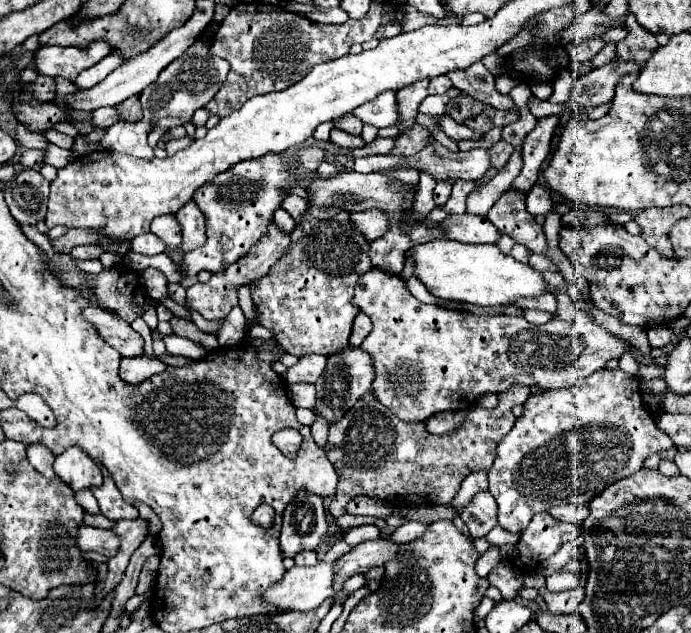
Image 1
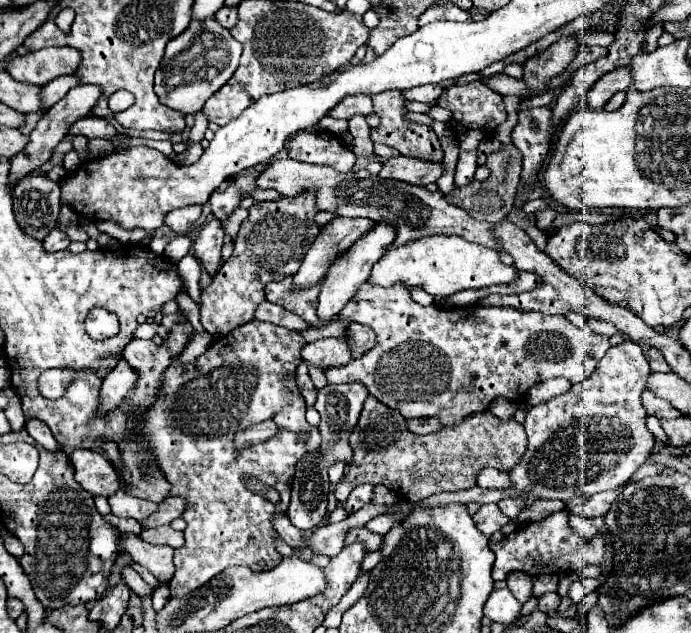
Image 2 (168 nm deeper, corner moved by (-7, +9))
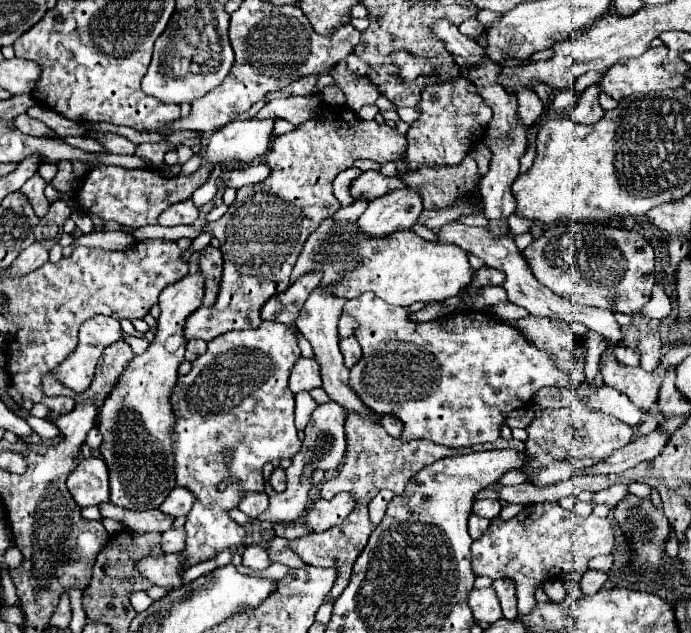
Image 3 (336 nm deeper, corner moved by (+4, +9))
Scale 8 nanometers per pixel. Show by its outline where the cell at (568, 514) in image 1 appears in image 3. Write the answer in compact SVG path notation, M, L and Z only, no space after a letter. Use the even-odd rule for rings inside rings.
M615 484L615 486L611 486L611 488L605 488L605 490L597 492L595 498L593 498L593 504L605 504L607 508L615 508L627 494L629 494L627 486Z

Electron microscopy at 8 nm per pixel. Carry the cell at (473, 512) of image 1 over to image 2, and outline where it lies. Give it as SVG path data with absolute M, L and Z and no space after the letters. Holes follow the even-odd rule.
M492 502L492 504L480 506L480 510L474 514L474 522L476 522L478 530L490 538L494 532L502 530L510 520L500 512L498 504Z

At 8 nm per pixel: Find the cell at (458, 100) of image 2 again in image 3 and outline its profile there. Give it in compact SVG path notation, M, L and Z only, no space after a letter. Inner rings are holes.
M463 76L425 86L415 108L419 110L419 118L411 122L407 132L407 170L419 170L421 166L457 166L467 156L471 146L485 134L491 120L489 106L485 106L473 82Z

